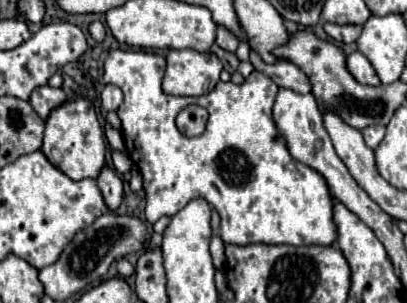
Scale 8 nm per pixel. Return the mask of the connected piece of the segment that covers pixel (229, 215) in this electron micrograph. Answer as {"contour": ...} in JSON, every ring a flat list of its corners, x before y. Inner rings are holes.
{"contour":[[111,50,107,60,105,60,105,72,103,72,103,80,107,84,115,84,123,90,125,94,125,102,121,104,121,108,117,110,123,126,121,126,121,132,123,132,123,140,125,140,125,148,127,148,127,154,131,156,131,160,139,166,141,174,143,174,143,188,145,188,145,200,147,200,147,206,145,206,145,220,147,222,157,222,161,216,175,216,181,208,187,206,189,198,203,198,207,200,221,216,221,238,225,244,253,244,253,242,265,242,265,244,293,244,293,246,303,246,303,244,333,244,335,238,337,238,337,228,335,228,335,222,333,222,333,202,331,202,331,194,329,194,329,188,323,180,323,176,319,172,315,172,313,168,305,166,303,162,295,160,287,146,285,146,285,140,283,136,277,132,275,128,275,122,273,122,273,116,271,116,271,108,273,108,273,102,275,102,275,96,277,96,277,90,279,86,267,78,265,74,261,72,251,72,245,82,239,86,239,84,233,84,233,82,217,82,217,86,209,92,209,94,203,94,199,98,181,98,181,96,169,96,161,90,161,84,159,84,159,76,165,74,165,58,159,56,159,54,153,54,153,52,143,52,143,50],[187,104,197,104,197,106,203,106,207,112,209,112,209,120,207,120,207,128,201,136,185,136,177,130,175,126,175,118,177,114,187,106]]}

